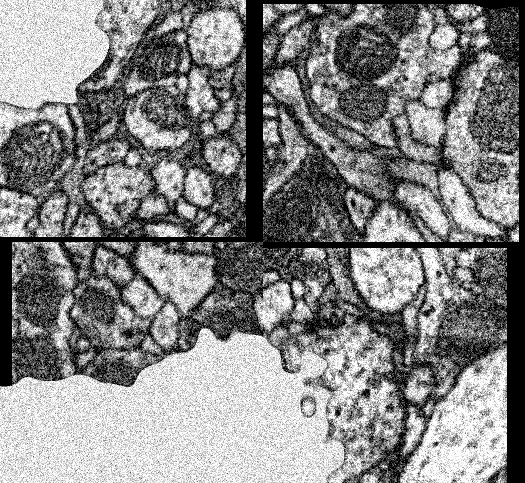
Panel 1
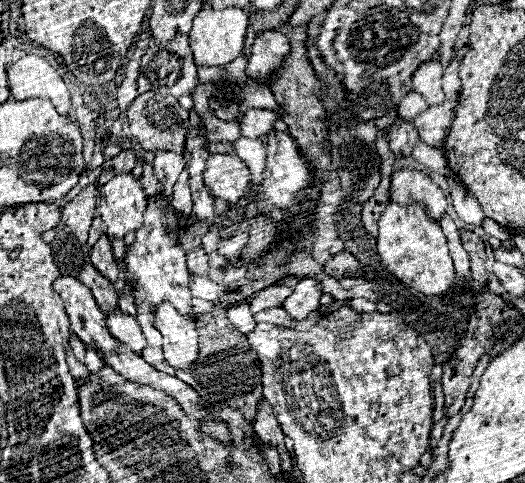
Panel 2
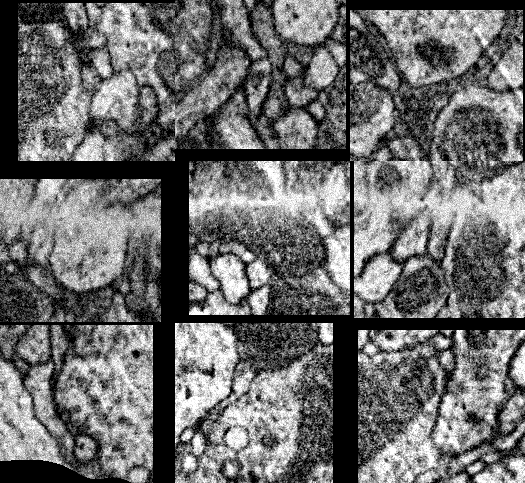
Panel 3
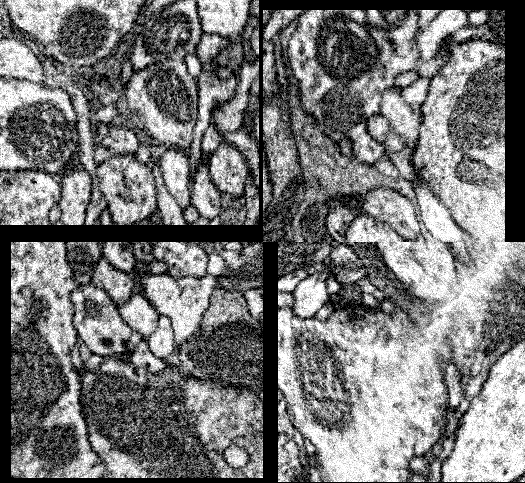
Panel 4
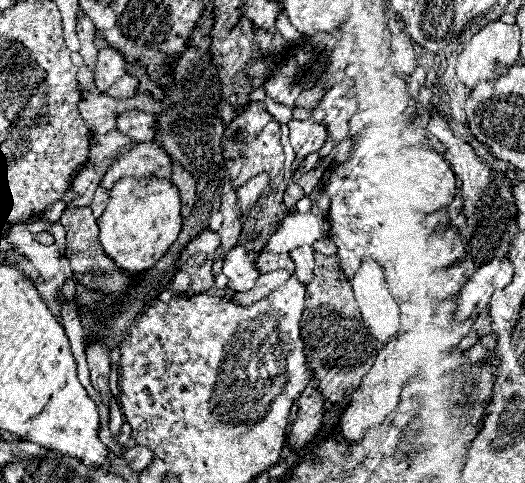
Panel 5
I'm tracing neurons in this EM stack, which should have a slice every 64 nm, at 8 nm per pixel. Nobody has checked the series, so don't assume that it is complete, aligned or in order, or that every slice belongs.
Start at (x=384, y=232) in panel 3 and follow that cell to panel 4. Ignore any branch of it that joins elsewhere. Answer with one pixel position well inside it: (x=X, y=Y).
(x=184, y=300)

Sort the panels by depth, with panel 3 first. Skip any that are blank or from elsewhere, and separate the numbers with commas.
3, 1, 4, 2, 5

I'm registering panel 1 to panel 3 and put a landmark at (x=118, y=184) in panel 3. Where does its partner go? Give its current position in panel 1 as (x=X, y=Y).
(x=389, y=191)

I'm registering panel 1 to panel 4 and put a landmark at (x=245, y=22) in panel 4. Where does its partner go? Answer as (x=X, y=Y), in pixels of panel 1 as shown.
(x=239, y=51)

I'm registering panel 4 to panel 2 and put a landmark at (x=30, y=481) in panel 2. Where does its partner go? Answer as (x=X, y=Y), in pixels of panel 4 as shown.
(x=28, y=468)

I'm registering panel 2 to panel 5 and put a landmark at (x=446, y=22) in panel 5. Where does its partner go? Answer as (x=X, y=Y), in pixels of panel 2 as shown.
(x=80, y=52)

